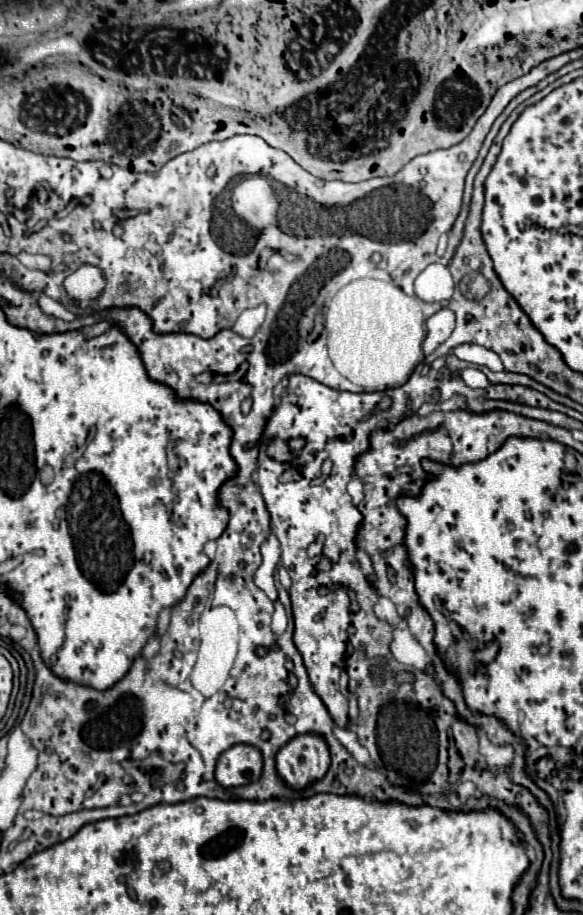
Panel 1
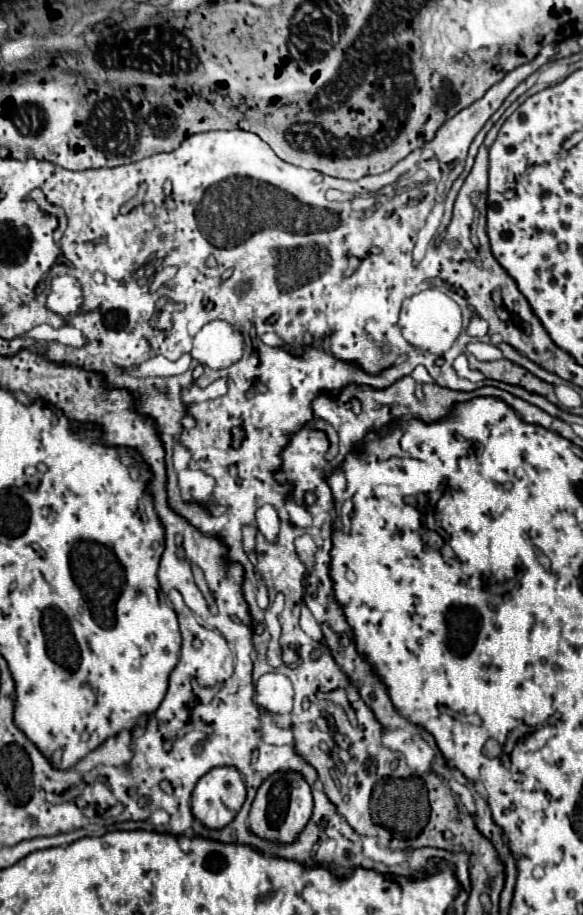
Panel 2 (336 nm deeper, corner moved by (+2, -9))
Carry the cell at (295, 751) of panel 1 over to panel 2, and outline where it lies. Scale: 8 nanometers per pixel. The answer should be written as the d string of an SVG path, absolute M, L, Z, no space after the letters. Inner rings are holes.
M274 773L270 775L258 789L256 799L250 809L250 829L252 833L264 837L264 839L274 839L274 841L294 841L300 829L308 823L312 815L312 789L308 781L300 773Z

